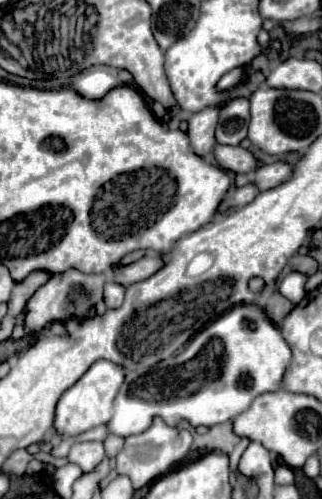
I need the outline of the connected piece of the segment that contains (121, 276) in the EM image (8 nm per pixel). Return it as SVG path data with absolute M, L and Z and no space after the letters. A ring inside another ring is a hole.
M143 257L131 265L125 267L113 267L113 279L121 285L133 285L137 281L145 281L147 277L151 277L151 273L155 273L155 269L163 267L163 257Z

